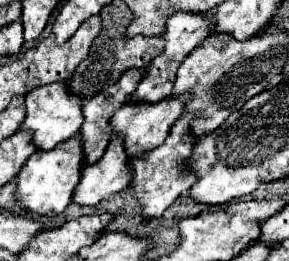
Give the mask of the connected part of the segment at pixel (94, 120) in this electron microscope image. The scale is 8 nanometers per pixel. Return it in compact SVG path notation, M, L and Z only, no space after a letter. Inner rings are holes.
M127 71L119 83L113 83L107 87L107 91L101 91L95 95L95 99L89 99L83 107L85 123L81 125L81 137L83 137L83 151L85 151L85 163L95 163L103 151L107 149L107 143L111 139L111 115L127 103L127 95L135 91L135 83L143 79L143 71Z

